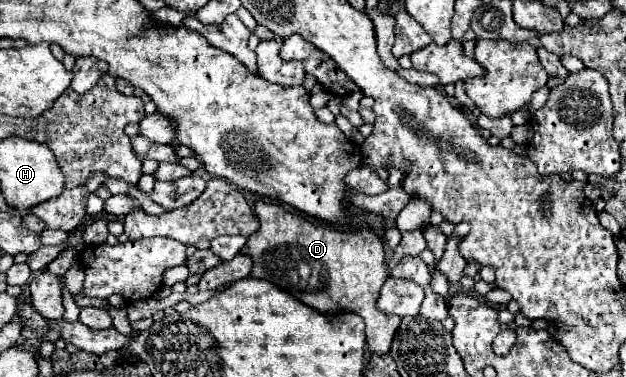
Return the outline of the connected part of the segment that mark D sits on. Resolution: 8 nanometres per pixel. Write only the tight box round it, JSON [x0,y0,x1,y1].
[241,201,401,355]

